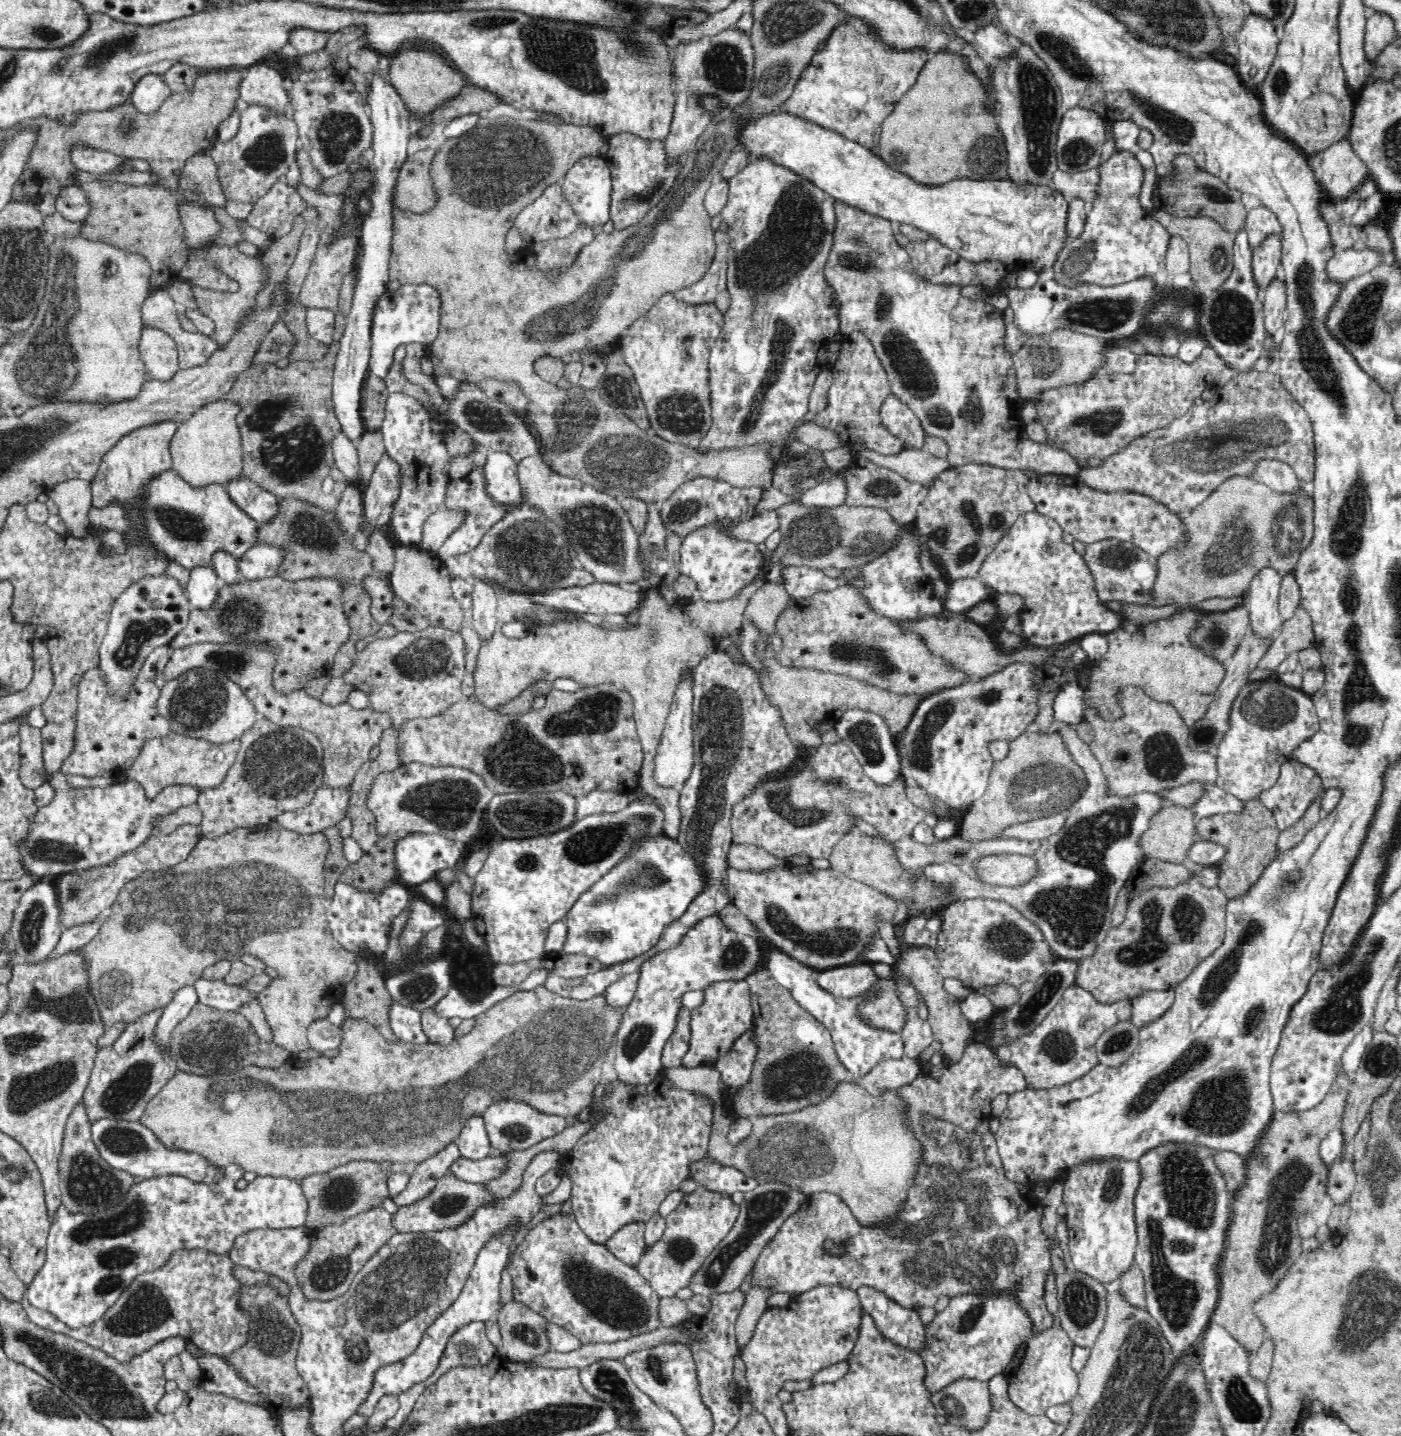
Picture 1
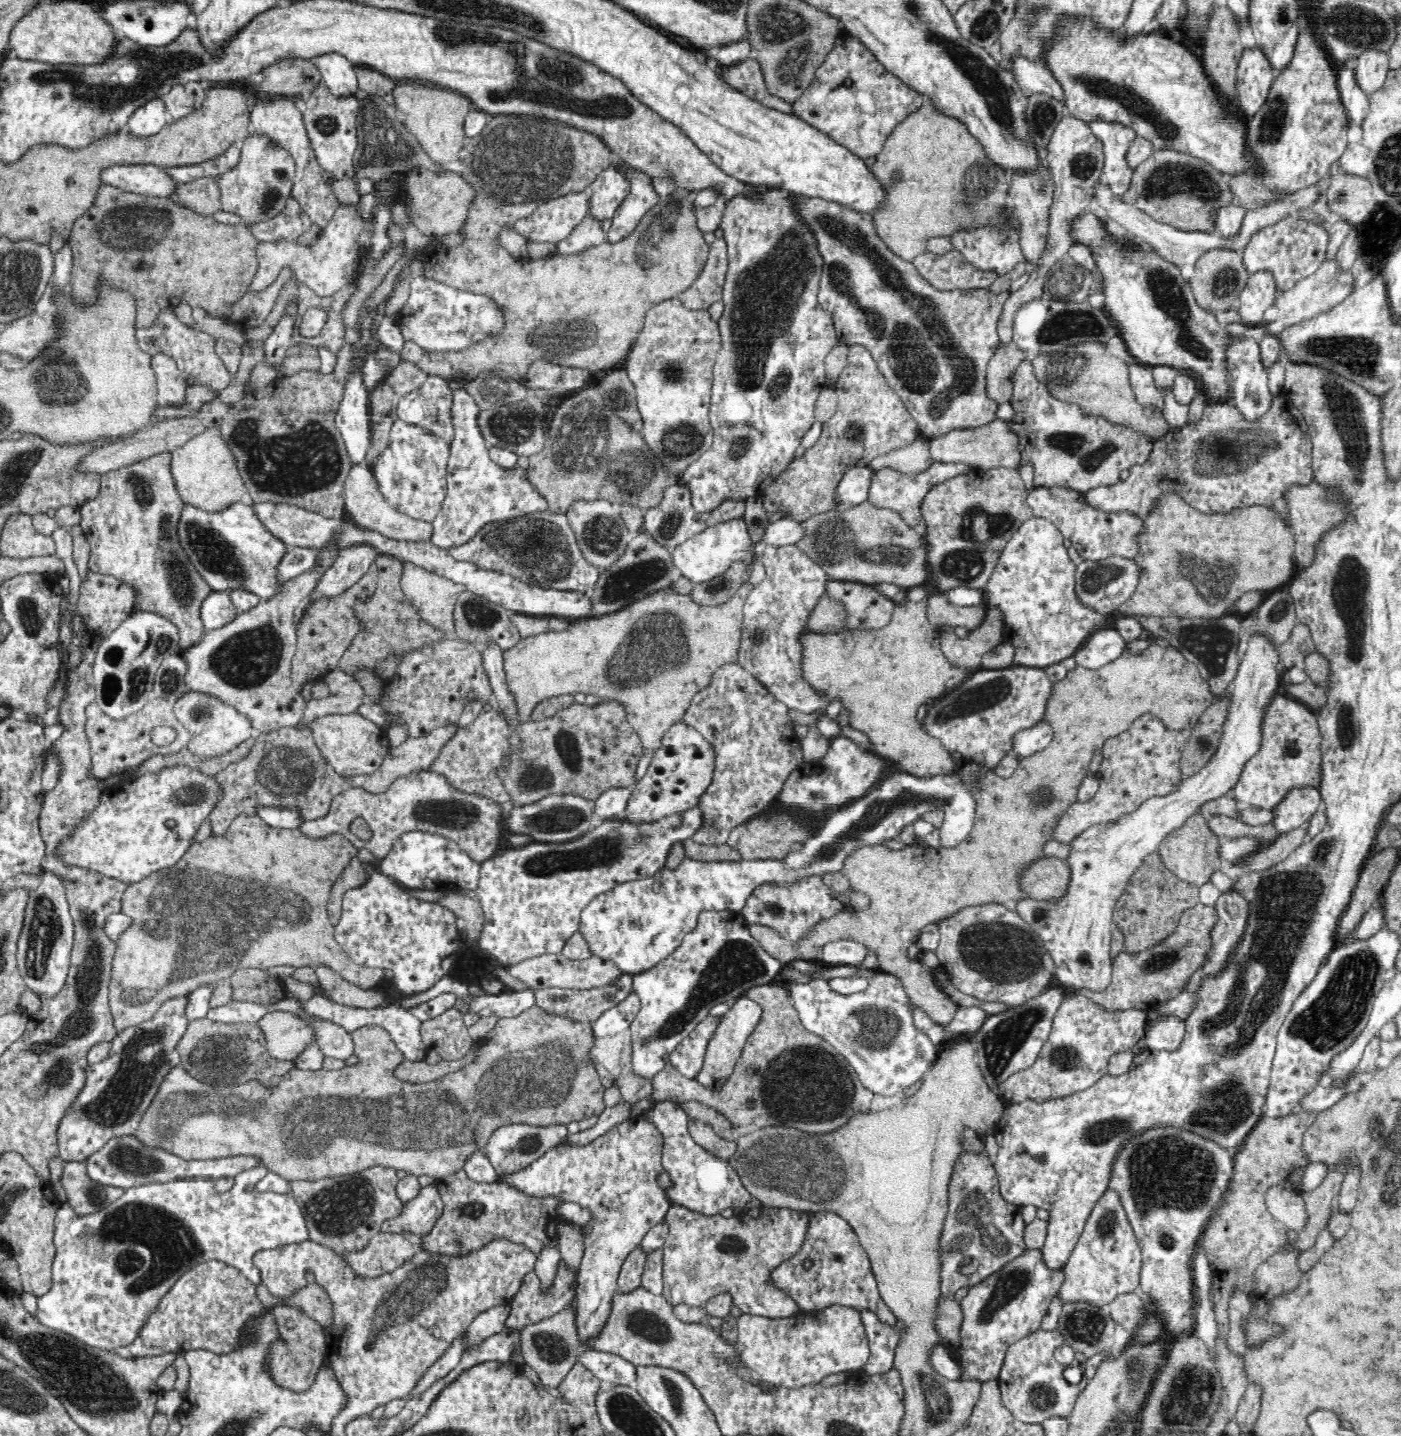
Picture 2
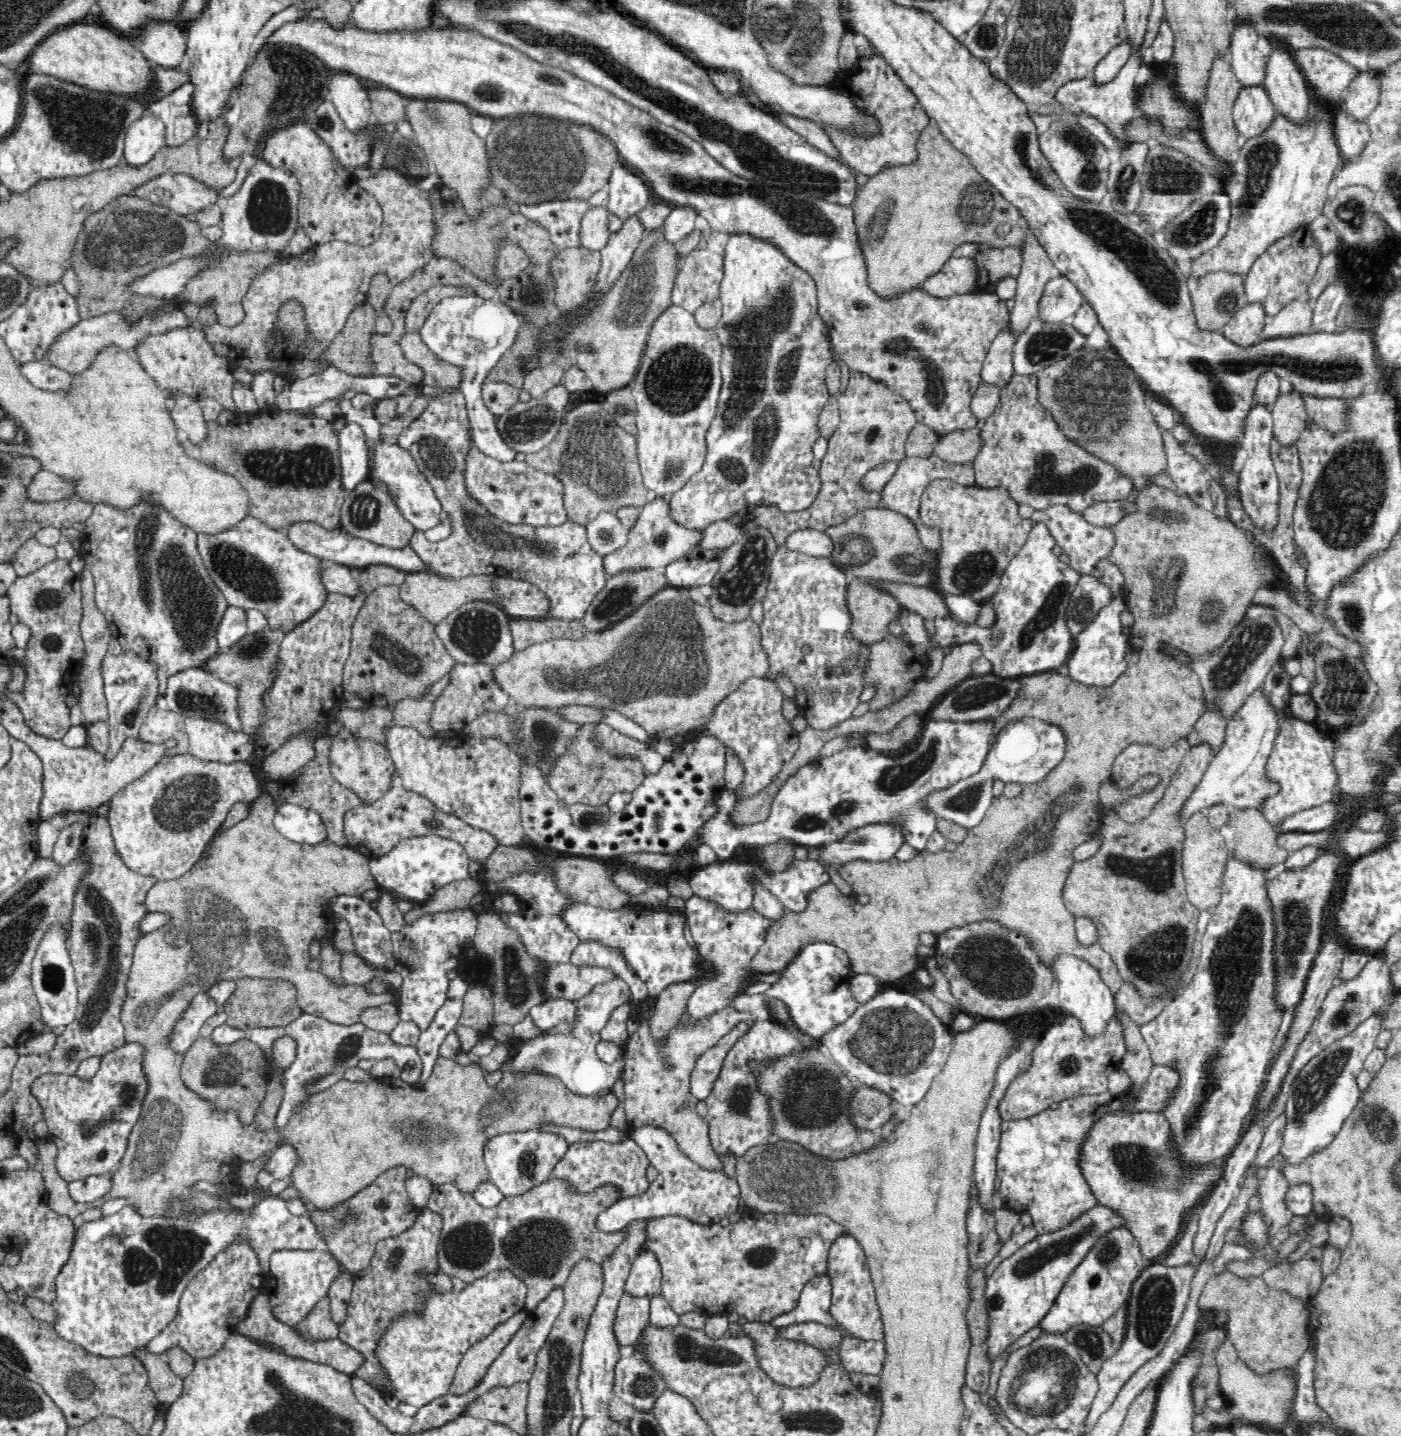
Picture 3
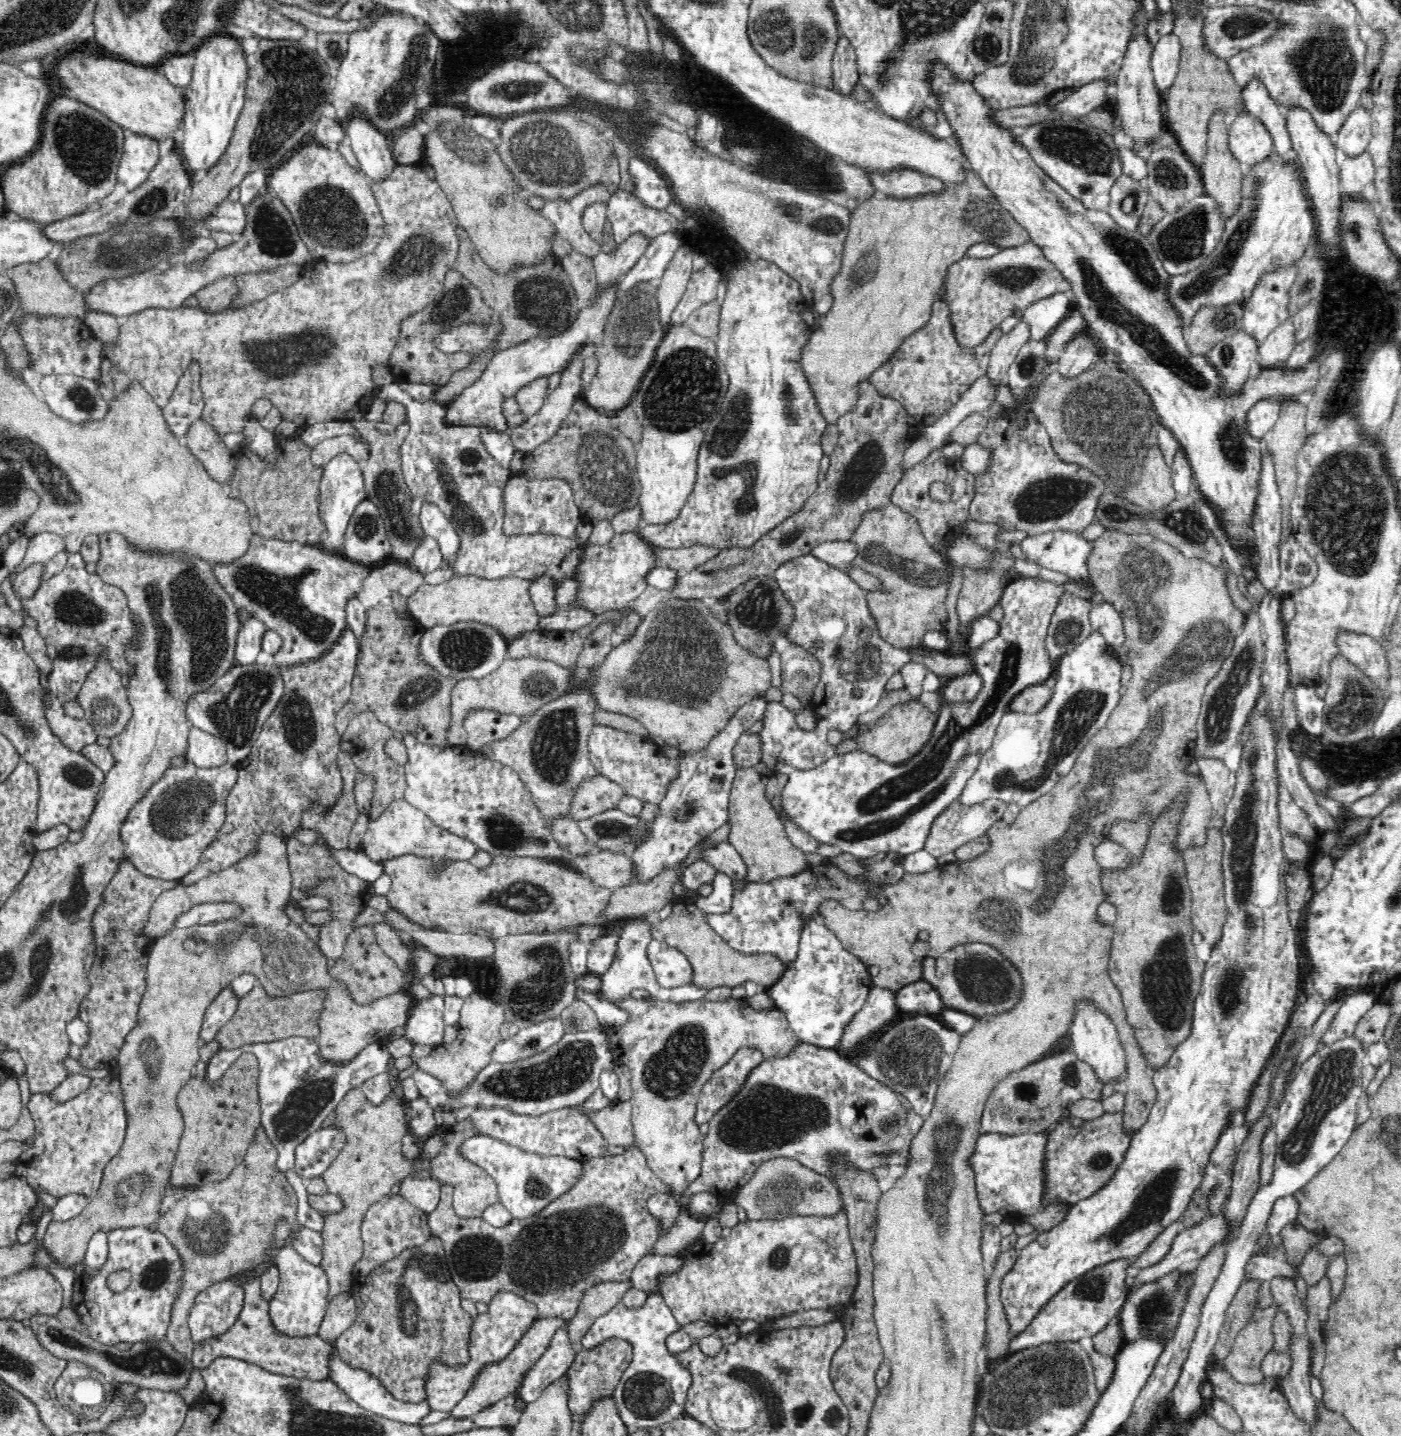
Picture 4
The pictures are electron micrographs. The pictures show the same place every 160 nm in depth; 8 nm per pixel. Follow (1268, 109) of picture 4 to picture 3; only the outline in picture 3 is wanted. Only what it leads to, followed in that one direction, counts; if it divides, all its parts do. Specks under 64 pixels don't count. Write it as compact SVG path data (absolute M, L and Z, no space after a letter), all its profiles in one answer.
M1233 16L1230 34L1231 71L1240 87L1260 87L1265 84L1266 58L1258 48L1260 38L1253 24Z

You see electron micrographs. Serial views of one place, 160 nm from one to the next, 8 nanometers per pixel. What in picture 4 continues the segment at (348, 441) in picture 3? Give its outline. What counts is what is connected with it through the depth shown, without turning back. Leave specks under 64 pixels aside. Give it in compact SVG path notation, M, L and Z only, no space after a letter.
M338 454L324 465L324 478L321 480L320 515L326 524L326 532L319 539L319 547L331 556L343 557L344 534L356 506L367 498L361 464L351 454Z

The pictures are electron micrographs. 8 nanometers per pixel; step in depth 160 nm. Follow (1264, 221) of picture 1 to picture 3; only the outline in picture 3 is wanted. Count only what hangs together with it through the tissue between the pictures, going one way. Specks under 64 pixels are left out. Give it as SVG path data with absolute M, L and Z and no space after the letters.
M1302 223L1300 228L1292 230L1288 236L1270 244L1254 260L1254 264L1251 264L1248 274L1243 277L1247 303L1250 305L1260 303L1266 311L1267 319L1279 314L1290 302L1307 292L1320 259L1321 254L1314 240L1311 225Z

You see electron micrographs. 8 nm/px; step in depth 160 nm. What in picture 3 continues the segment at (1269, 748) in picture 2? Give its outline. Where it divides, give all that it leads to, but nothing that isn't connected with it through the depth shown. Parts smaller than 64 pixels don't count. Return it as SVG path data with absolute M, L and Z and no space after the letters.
M1286 718L1280 724L1280 734L1274 740L1274 748L1267 757L1267 768L1264 777L1268 783L1278 785L1278 792L1264 798L1260 811L1275 831L1280 832L1281 825L1287 817L1302 810L1309 810L1334 799L1337 792L1336 770L1330 762L1330 739L1320 734L1308 721L1297 718Z

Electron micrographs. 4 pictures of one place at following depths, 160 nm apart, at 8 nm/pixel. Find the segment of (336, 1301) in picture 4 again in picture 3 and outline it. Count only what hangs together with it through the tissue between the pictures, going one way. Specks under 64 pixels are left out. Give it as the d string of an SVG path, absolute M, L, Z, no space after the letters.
M321 1298L312 1313L293 1330L312 1341L338 1338L339 1326L332 1320L330 1313L330 1298Z

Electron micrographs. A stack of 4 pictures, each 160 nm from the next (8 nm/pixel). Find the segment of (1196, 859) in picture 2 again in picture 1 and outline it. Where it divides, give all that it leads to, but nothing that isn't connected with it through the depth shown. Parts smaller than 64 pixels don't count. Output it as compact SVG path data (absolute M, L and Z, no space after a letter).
M1164 804L1147 819L1146 830L1140 834L1139 847L1150 859L1184 864L1191 846L1200 840L1192 809Z

